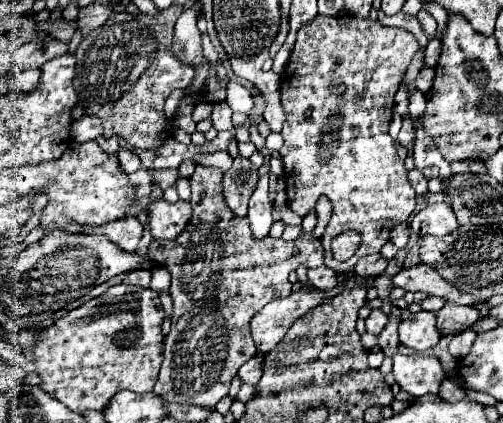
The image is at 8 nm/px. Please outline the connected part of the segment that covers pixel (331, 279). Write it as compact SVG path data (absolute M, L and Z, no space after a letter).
M319 265L315 269L309 269L307 279L313 287L319 287L319 289L333 289L337 285L337 273L327 265Z

